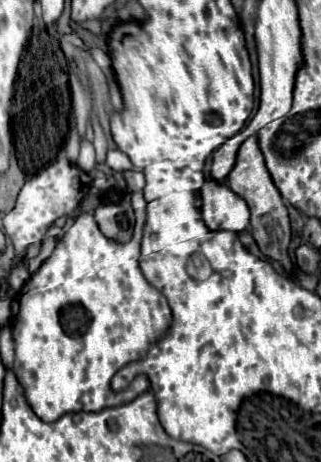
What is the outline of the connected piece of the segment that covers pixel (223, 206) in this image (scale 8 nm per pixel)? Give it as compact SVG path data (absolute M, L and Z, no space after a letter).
M209 180L201 188L203 222L209 230L243 232L249 226L249 208L227 184Z

